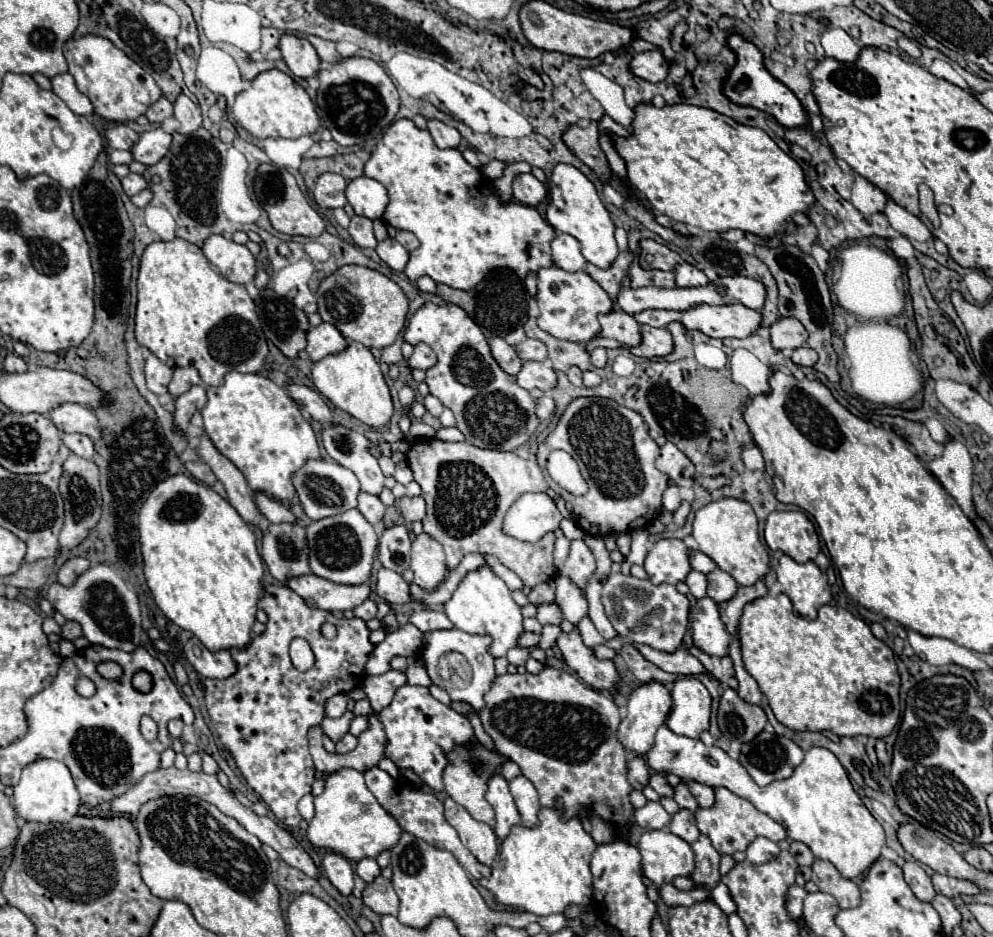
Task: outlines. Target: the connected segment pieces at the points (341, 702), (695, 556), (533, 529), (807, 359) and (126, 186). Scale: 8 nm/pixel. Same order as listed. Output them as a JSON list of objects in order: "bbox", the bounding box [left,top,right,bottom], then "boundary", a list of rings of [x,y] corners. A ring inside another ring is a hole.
[{"bbox":[324,694,348,718],"boundary":[[[334,694],[332,698],[328,698],[326,700],[326,706],[324,706],[324,710],[326,710],[326,716],[328,718],[340,718],[344,712],[346,712],[346,704],[348,704],[348,694]]]},{"bbox":[688,550,716,574],"boundary":[[[688,550],[688,558],[690,558],[692,570],[698,570],[698,572],[702,572],[702,574],[708,574],[710,570],[716,568],[714,560],[712,560],[710,556],[702,554],[700,550]]]},{"bbox":[502,494,562,542],"boundary":[[[522,494],[506,512],[502,532],[522,542],[538,542],[546,532],[554,532],[562,520],[556,504],[546,494]]]},{"bbox":[792,346,818,366],"boundary":[[[800,346],[792,352],[792,362],[798,366],[814,366],[818,360],[818,354],[814,354],[814,350],[810,350],[808,346]]]},{"bbox":[120,174,146,196],"boundary":[[[128,174],[128,176],[124,176],[124,178],[120,180],[120,184],[122,184],[122,190],[124,190],[128,196],[134,196],[134,194],[138,194],[140,190],[146,188],[146,180],[144,180],[140,174]]]}]

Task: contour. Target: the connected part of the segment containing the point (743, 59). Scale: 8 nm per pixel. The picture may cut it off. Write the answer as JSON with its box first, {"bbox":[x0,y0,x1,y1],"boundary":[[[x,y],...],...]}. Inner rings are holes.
{"bbox":[722,34,810,130],"boundary":[[[730,34],[728,46],[736,54],[736,64],[730,68],[726,80],[722,82],[722,94],[738,106],[758,108],[758,110],[774,116],[776,122],[782,124],[784,128],[790,128],[790,130],[792,128],[808,128],[810,120],[808,120],[808,114],[806,114],[802,102],[796,98],[796,94],[788,86],[784,86],[780,80],[776,80],[766,70],[764,60],[762,60],[762,52],[758,50],[758,46],[754,46],[750,40],[746,40],[740,34]]]}

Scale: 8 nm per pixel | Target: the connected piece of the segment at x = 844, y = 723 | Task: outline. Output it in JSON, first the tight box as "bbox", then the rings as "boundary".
{"bbox":[738,594,900,738],"boundary":[[[786,594],[762,596],[748,602],[738,622],[738,640],[742,660],[748,674],[758,682],[768,698],[768,704],[784,726],[792,730],[830,730],[838,736],[870,736],[884,738],[892,732],[900,716],[900,676],[894,662],[894,652],[874,634],[870,626],[838,606],[822,606],[816,620],[806,620],[792,612]]]}

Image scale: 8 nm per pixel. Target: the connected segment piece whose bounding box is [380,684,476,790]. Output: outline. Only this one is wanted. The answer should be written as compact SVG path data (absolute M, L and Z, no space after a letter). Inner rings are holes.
M404 684L398 688L392 704L380 712L380 722L384 724L384 732L388 736L386 756L398 768L414 770L434 790L444 790L442 770L446 766L446 750L452 750L456 744L476 740L474 730L470 730L470 722L466 722L466 716L432 698L424 686Z

